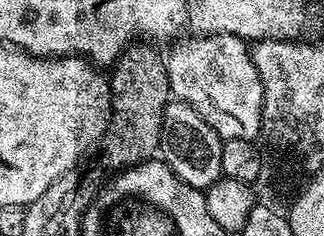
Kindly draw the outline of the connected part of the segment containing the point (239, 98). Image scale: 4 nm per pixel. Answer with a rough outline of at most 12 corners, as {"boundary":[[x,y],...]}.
{"boundary":[[237,35],[188,38],[173,96],[221,140],[255,140],[264,90]]}

